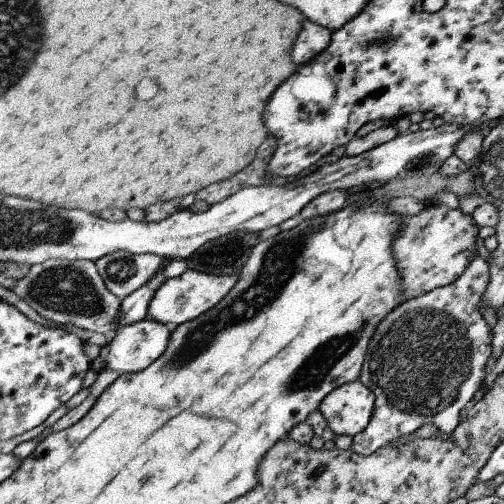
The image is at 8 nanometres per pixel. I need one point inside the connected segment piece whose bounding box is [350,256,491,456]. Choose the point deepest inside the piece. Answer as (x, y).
(424, 361)

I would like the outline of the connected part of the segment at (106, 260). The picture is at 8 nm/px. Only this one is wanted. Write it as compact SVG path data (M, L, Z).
M115 251L93 263L105 288L122 299L147 282L155 271L163 268L165 260L151 253L136 255L127 251Z

